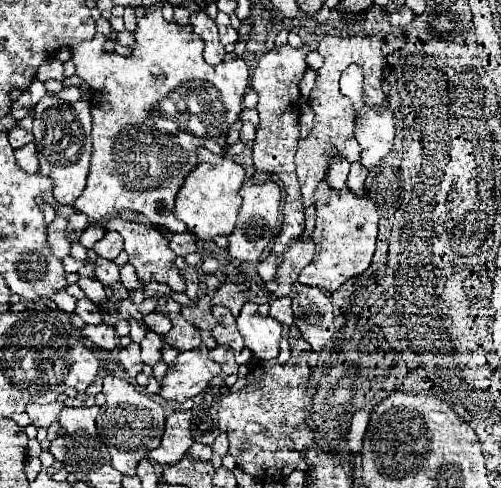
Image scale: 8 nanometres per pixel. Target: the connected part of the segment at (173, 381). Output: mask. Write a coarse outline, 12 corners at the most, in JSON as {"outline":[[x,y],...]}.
{"outline":[[206,347],[184,351],[168,367],[158,395],[184,403],[220,373]]}

